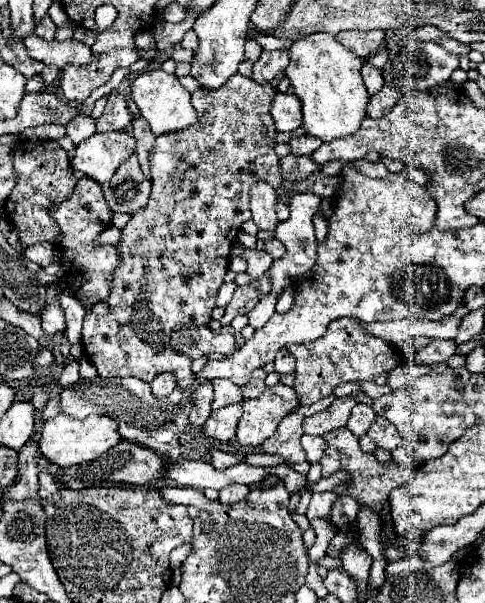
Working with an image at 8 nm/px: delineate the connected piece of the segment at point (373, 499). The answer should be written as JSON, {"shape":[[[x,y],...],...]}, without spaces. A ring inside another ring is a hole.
{"shape":[[[341,428],[341,430],[333,430],[329,434],[323,436],[325,442],[327,442],[327,448],[325,448],[325,454],[321,458],[321,466],[323,466],[323,478],[329,478],[337,472],[349,472],[349,480],[345,484],[339,484],[335,486],[335,492],[337,496],[351,496],[357,500],[359,508],[369,508],[377,514],[381,514],[383,506],[387,504],[389,500],[389,494],[393,488],[397,486],[403,486],[403,484],[409,484],[413,480],[413,474],[415,470],[419,470],[419,466],[415,468],[405,468],[397,462],[379,462],[373,454],[367,454],[359,448],[359,438],[349,432],[347,428]]]}

